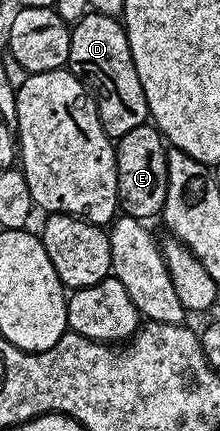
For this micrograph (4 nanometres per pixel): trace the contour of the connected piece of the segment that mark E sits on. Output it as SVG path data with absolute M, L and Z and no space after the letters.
M153 124L132 127L128 135L117 138L114 158L118 172L118 208L127 217L157 218L168 191L167 142Z

